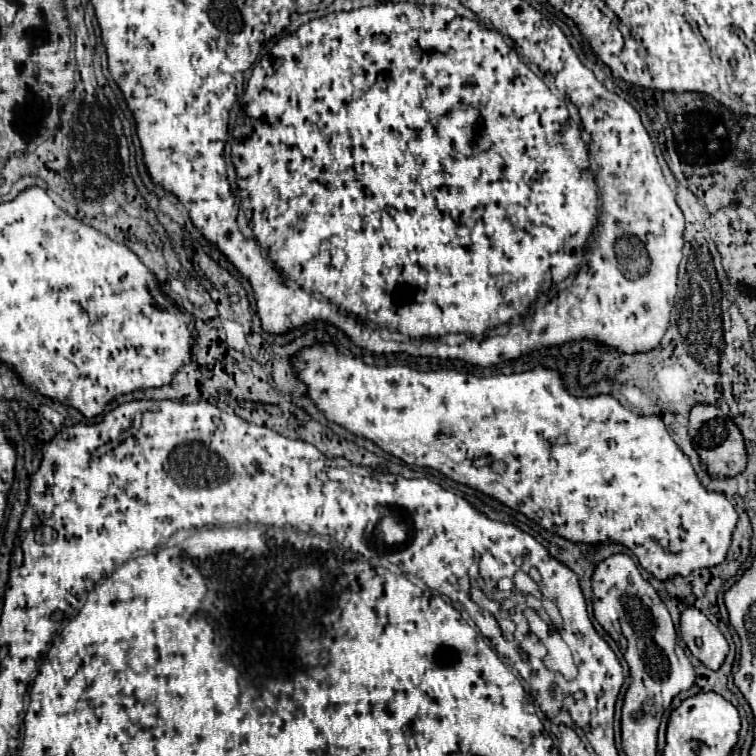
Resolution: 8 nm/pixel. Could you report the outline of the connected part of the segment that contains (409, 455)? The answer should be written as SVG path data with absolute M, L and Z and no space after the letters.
M315 342L313 346L297 350L291 356L291 366L295 368L297 380L303 382L307 388L305 396L311 398L311 402L325 414L329 422L343 426L355 436L363 436L375 442L381 450L385 450L387 454L393 454L395 458L401 458L409 466L427 466L427 468L439 470L447 478L495 498L501 504L509 506L511 510L525 514L529 520L535 520L547 532L553 532L569 542L585 542L591 546L611 544L611 542L621 544L629 548L639 558L639 564L657 580L669 580L673 576L689 576L693 570L719 566L727 556L727 550L731 546L731 534L737 526L739 514L735 512L733 504L727 500L723 492L709 492L701 484L701 480L697 478L689 462L689 456L675 444L663 420L655 414L641 416L621 406L619 400L613 398L611 394L599 394L599 396L587 396L587 398L573 396L567 392L565 378L557 370L543 370L543 366L537 366L529 372L511 374L511 376L489 376L489 378L477 378L473 374L461 374L455 370L417 372L407 366L369 366L359 358L341 354L331 342Z

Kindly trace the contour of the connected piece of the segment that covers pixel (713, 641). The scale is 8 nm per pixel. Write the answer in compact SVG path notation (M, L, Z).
M687 608L681 614L679 630L685 646L701 664L705 664L709 670L721 668L729 646L721 630L711 624L705 614L701 614L697 608Z

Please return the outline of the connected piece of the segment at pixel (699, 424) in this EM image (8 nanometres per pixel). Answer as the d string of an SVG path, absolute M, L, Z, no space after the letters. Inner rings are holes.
M697 404L691 410L689 416L689 438L693 446L699 450L699 456L707 464L707 470L711 474L723 474L723 476L737 476L745 470L747 462L747 452L745 452L745 442L743 436L737 428L737 424L731 418L725 418L719 406L713 404Z

